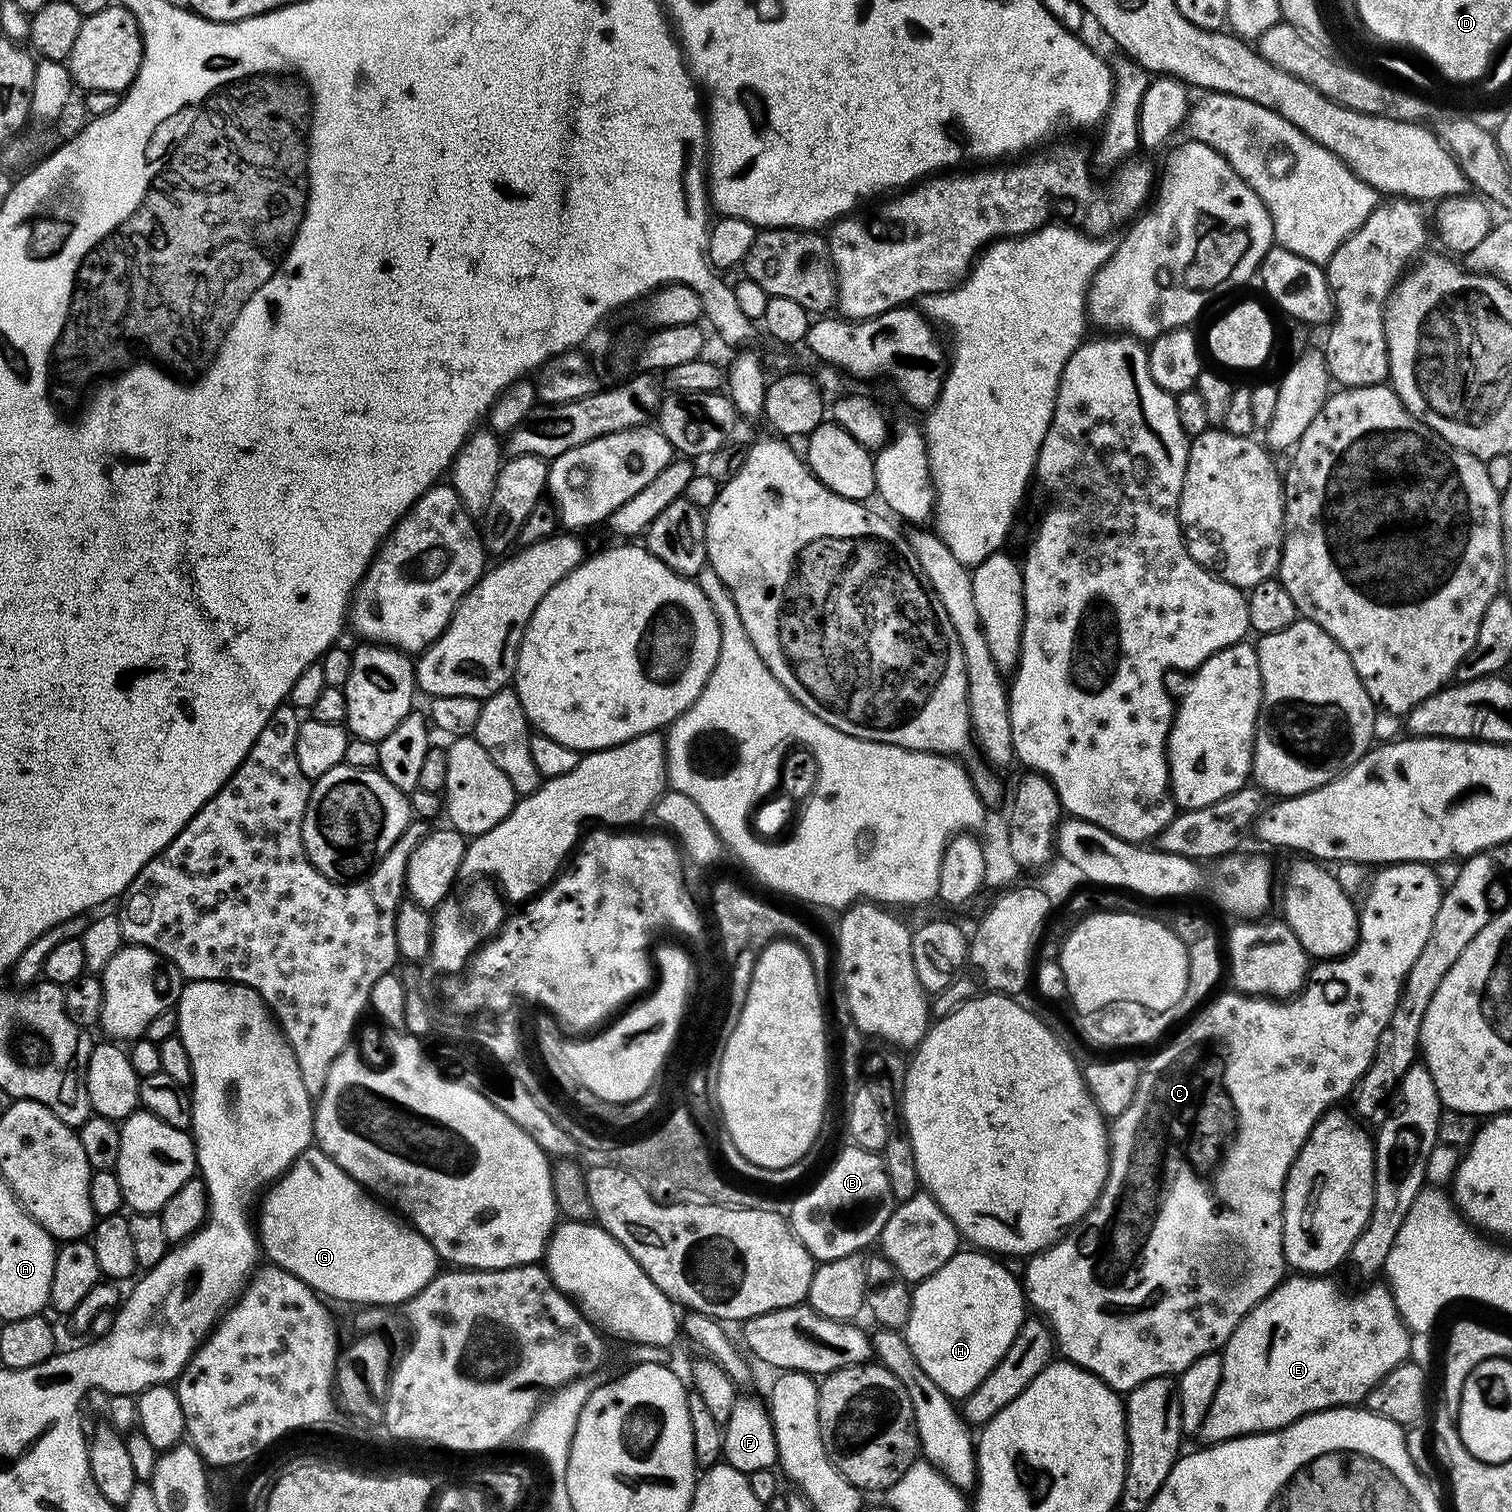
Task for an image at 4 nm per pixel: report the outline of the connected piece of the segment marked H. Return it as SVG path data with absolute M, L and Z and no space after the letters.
M980 1250L964 1251L957 1251L933 1276L919 1281L912 1288L912 1305L906 1329L906 1339L914 1358L918 1358L918 1366L922 1366L937 1386L953 1398L965 1398L995 1370L1026 1317L1026 1297L1021 1281L1011 1276L995 1255Z

